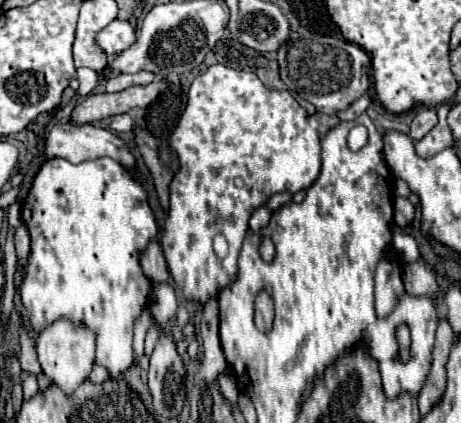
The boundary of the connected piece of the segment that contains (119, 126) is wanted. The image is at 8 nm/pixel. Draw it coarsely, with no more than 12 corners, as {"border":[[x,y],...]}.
{"border":[[129,114],[113,116],[111,130],[131,132],[137,120]]}

